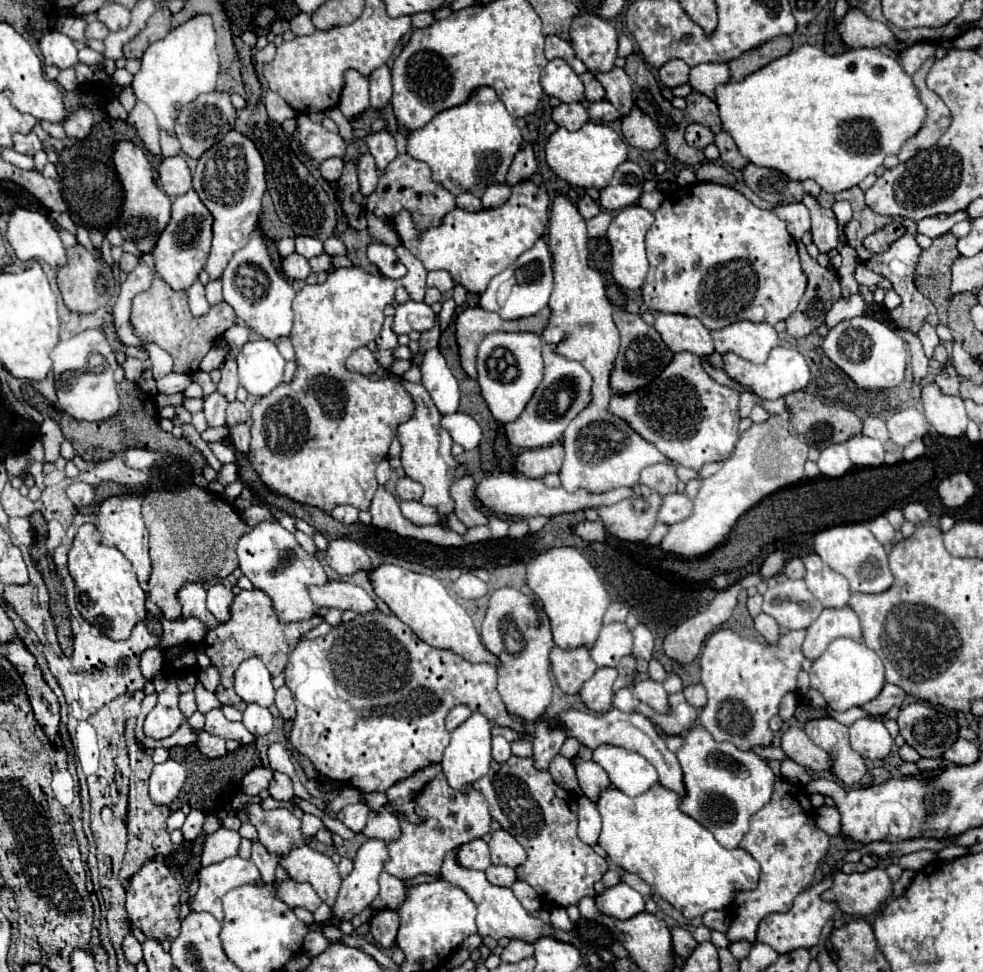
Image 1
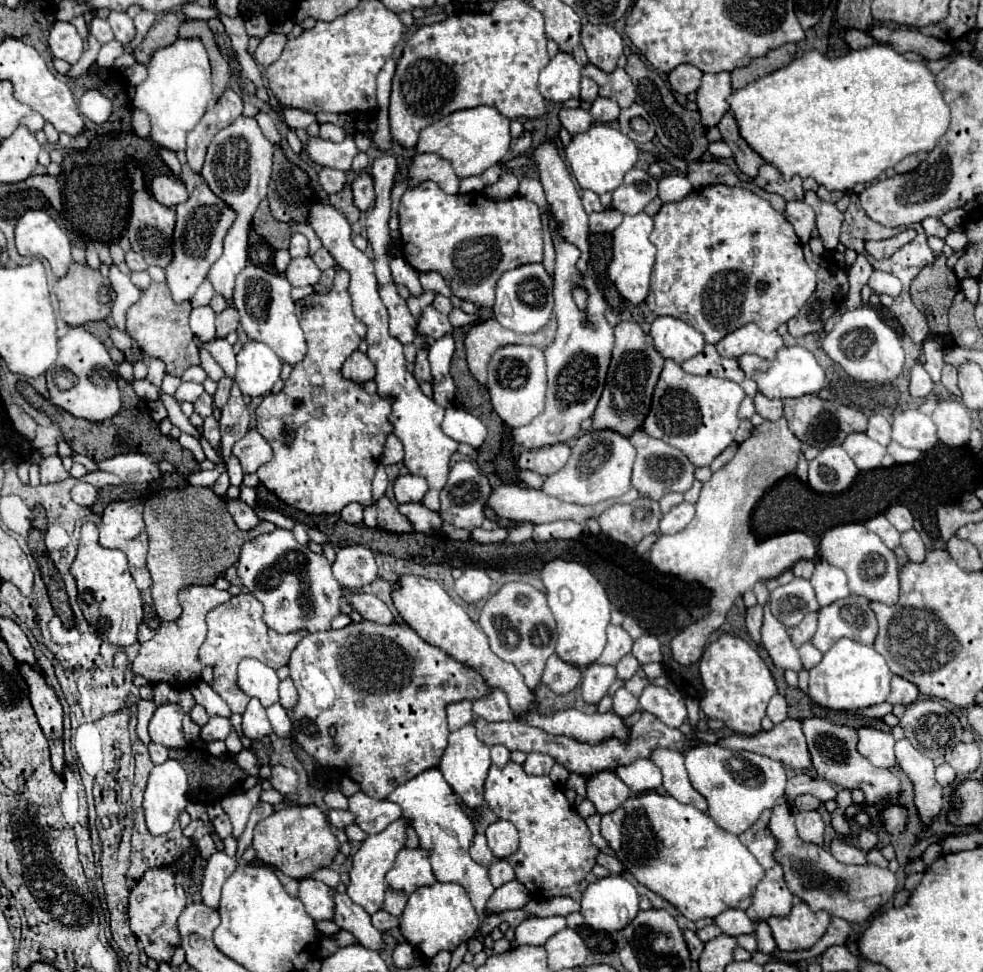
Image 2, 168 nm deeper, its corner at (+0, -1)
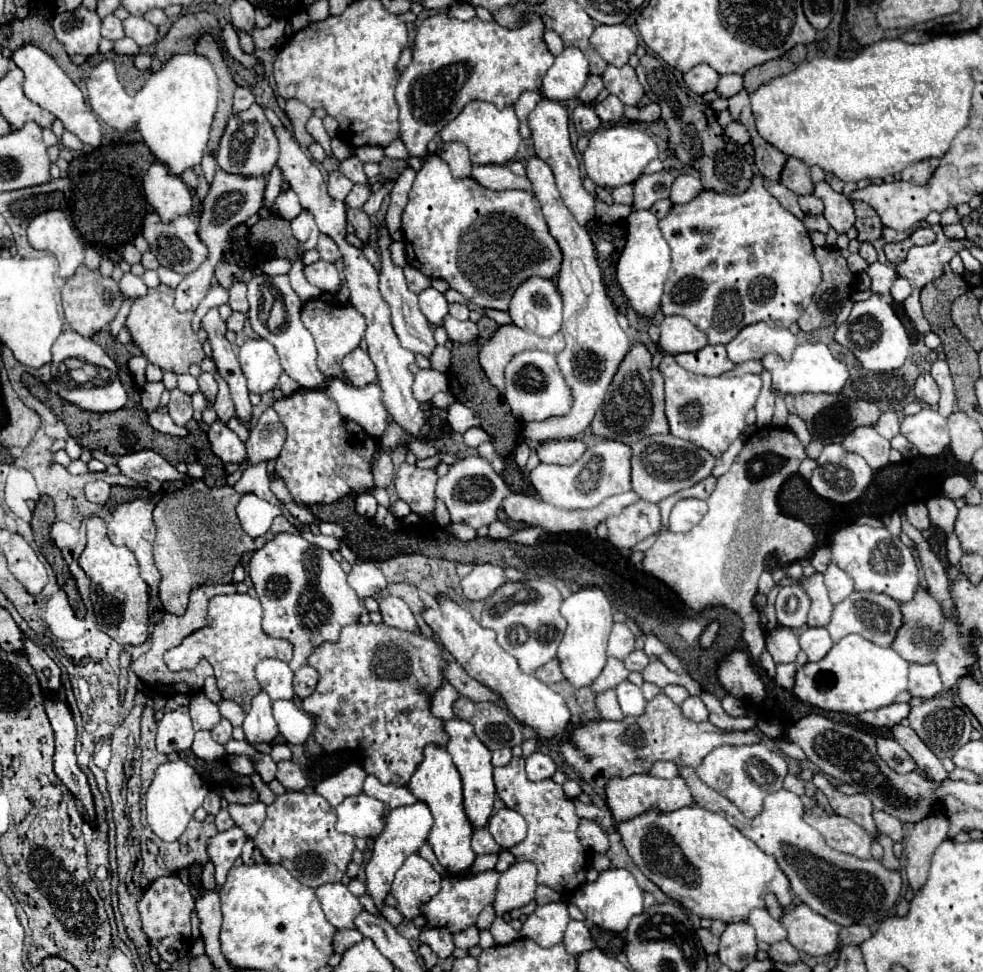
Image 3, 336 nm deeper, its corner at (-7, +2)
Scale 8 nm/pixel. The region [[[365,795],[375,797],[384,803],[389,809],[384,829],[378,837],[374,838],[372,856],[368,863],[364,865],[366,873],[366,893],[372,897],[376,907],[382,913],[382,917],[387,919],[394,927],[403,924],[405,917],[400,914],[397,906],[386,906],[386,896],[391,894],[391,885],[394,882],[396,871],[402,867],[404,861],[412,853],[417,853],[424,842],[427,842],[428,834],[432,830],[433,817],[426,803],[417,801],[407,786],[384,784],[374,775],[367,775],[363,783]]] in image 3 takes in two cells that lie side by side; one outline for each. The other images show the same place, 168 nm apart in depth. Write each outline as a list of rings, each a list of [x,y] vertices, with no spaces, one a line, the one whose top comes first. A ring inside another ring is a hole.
[[[367,775],[363,783],[363,792],[383,802],[389,810],[417,803],[416,797],[407,786],[384,784],[374,775]]]
[[[417,801],[412,805],[389,810],[382,833],[373,840],[372,856],[368,863],[364,865],[366,893],[372,897],[376,907],[382,913],[382,917],[392,923],[394,927],[403,924],[405,917],[400,914],[397,906],[386,906],[386,896],[391,894],[391,885],[394,882],[396,871],[402,867],[408,856],[412,855],[412,853],[417,853],[422,844],[427,842],[433,823],[433,817],[428,805],[422,801]]]

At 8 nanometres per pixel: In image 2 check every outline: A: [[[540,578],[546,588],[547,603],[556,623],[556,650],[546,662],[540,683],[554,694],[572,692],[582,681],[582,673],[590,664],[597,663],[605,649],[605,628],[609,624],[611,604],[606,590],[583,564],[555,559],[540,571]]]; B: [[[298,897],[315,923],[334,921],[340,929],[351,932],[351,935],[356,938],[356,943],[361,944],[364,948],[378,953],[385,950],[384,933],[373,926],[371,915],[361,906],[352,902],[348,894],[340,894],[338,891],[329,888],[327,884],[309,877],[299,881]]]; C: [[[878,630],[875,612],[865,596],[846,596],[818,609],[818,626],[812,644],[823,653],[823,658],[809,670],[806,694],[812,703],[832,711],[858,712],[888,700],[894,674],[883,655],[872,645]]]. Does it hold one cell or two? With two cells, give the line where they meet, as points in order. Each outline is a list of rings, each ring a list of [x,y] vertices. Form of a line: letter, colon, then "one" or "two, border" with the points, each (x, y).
A: two, border (555, 653), (564, 661), (578, 667), (582, 671)
B: two, border (334, 890), (335, 905), (334, 920)
C: two, border (872, 645), (848, 637), (841, 637), (823, 653)

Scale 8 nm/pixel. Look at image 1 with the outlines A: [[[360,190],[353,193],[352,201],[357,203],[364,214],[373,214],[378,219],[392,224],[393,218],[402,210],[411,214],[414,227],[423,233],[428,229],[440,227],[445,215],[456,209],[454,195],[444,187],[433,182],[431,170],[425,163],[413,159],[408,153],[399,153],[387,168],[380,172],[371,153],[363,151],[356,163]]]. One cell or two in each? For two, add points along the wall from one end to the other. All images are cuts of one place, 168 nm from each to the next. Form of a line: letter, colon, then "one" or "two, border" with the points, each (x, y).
A: two, border (379, 171), (376, 184), (371, 192), (365, 195), (359, 190)

